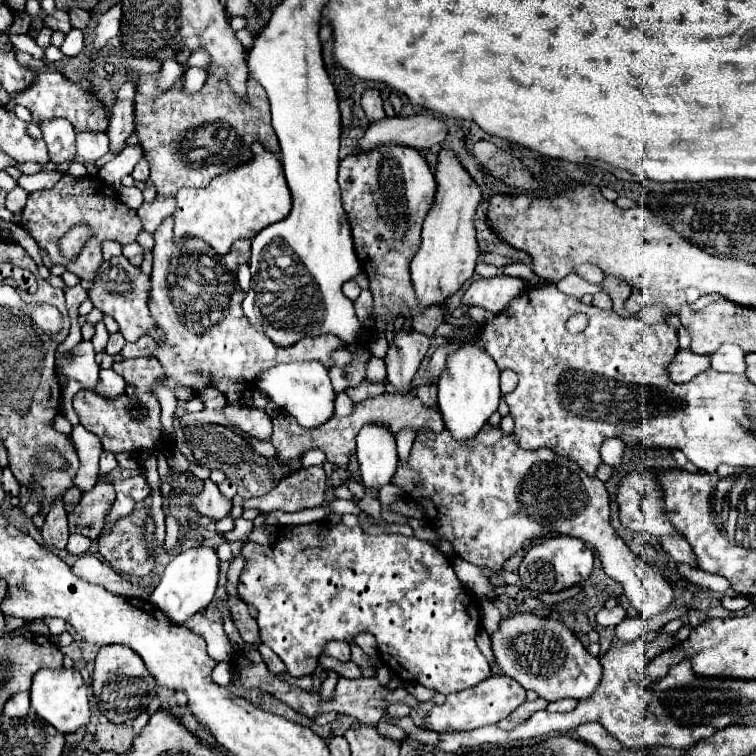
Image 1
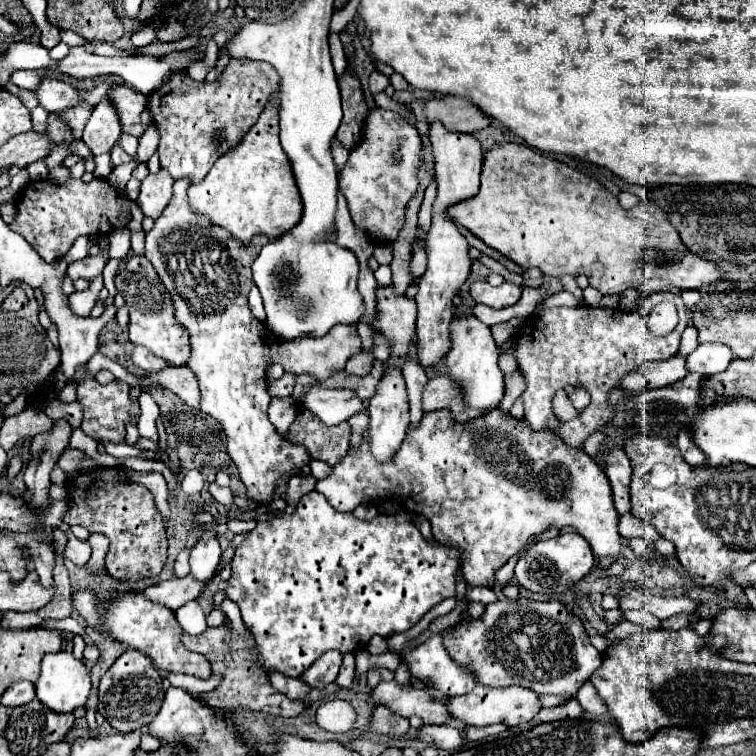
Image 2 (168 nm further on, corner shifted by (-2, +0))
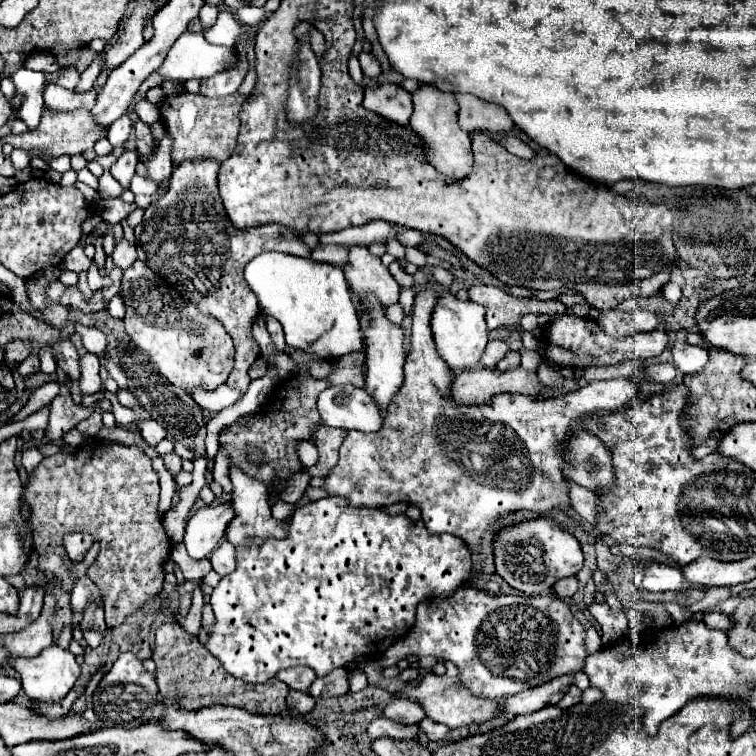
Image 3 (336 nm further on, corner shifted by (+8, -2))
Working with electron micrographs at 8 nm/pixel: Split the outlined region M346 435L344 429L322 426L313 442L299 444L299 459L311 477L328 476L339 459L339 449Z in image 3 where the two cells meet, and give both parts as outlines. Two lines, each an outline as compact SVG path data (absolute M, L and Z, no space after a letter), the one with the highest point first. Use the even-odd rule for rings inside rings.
M322 426L317 430L313 444L317 448L319 460L314 467L307 470L311 477L328 476L329 471L335 467L339 459L339 449L346 435L346 430L328 426Z
M301 442L297 452L305 470L314 467L319 460L319 454L317 454L317 448L313 442Z

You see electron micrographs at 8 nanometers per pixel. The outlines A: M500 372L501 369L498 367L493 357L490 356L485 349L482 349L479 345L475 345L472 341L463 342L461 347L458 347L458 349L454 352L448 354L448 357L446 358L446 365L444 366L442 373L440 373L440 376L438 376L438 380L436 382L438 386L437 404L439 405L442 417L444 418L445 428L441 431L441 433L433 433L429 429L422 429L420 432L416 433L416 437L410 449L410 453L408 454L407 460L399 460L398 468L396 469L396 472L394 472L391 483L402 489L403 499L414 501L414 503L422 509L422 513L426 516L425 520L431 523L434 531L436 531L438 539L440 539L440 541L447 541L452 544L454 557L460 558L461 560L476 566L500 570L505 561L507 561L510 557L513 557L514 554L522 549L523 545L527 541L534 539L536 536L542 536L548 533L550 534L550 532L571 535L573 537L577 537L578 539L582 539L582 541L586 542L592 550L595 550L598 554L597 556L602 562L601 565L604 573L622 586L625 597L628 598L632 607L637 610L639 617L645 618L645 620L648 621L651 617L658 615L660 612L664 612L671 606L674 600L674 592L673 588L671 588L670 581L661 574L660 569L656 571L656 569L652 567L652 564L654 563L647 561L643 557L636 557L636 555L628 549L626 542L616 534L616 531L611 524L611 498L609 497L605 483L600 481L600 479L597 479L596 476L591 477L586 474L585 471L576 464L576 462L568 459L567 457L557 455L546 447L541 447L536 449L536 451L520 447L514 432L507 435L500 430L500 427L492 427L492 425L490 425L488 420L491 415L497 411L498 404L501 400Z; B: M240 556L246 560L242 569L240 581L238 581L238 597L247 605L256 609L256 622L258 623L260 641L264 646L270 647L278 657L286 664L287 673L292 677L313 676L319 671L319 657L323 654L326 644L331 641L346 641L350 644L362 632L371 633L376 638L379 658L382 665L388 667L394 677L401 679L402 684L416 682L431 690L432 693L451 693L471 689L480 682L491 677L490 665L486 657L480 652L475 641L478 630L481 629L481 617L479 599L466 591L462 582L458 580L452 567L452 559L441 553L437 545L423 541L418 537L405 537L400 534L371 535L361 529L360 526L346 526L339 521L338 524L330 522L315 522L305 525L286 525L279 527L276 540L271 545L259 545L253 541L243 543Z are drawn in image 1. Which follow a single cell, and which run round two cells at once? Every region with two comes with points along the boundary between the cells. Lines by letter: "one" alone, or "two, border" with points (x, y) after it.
A: two, border (487, 421), (473, 436), (467, 439), (457, 439), (445, 428)
B: one

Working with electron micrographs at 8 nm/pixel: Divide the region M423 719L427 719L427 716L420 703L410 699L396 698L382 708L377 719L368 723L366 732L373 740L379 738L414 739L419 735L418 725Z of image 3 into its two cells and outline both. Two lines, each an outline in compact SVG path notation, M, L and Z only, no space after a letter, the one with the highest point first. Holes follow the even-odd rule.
M396 698L392 703L382 708L381 713L385 715L385 718L393 719L393 721L406 726L418 726L423 719L427 719L420 703L410 699Z
M381 712L377 719L368 723L366 732L368 733L368 737L373 740L379 738L407 740L417 738L419 735L418 726L400 724L397 721L393 721L393 719L385 718L385 715Z

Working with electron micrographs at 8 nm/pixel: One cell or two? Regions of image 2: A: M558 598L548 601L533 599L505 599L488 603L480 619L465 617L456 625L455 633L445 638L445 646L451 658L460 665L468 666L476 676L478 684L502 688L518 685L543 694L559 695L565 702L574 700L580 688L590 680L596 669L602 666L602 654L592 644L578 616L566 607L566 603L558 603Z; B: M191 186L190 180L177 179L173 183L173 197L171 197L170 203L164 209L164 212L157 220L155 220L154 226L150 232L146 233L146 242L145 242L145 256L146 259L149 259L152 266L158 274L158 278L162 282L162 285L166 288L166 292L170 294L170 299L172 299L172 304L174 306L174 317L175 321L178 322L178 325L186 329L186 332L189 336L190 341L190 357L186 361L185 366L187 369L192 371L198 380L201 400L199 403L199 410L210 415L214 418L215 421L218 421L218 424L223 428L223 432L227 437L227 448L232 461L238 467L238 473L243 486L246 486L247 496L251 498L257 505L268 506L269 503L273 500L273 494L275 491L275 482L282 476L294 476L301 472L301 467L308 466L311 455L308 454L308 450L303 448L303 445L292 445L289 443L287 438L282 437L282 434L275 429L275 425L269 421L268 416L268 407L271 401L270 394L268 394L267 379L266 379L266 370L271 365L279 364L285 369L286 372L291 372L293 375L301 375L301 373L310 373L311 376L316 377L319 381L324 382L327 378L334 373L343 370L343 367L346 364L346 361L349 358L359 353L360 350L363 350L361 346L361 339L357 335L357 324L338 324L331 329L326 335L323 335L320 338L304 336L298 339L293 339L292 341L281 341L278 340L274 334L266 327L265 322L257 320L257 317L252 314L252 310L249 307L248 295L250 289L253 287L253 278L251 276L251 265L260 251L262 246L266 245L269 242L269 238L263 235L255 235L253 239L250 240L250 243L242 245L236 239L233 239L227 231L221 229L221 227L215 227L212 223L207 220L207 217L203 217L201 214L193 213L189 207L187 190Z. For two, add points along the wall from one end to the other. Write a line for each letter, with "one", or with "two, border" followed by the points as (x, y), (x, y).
A: one
B: one

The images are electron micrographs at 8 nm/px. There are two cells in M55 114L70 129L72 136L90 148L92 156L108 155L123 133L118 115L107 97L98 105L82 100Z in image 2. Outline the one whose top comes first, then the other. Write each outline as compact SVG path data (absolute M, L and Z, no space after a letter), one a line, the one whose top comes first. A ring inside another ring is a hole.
M105 97L95 105L85 124L81 141L90 148L92 156L103 156L109 154L122 133L118 115L109 98Z
M82 100L81 103L67 109L61 109L55 114L65 123L67 129L70 129L72 136L76 137L77 140L81 140L85 124L94 109L95 105L90 105L88 101Z

